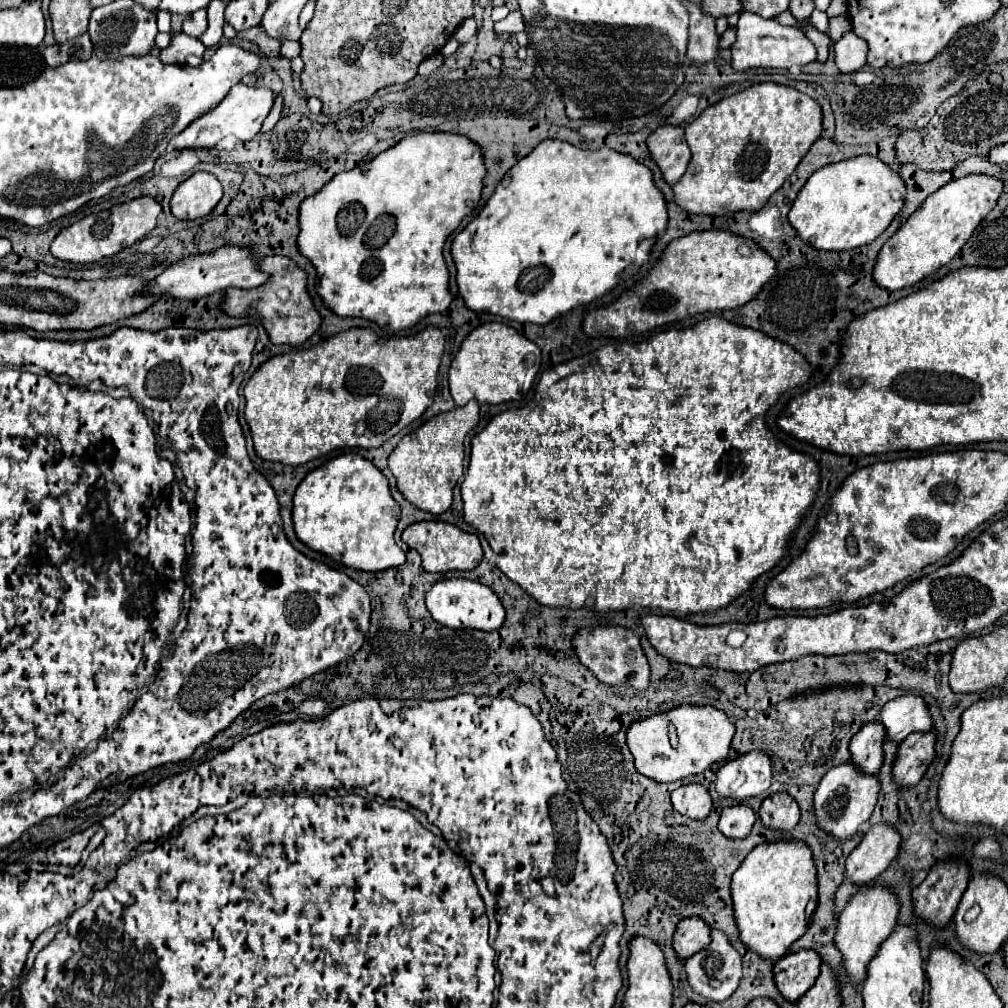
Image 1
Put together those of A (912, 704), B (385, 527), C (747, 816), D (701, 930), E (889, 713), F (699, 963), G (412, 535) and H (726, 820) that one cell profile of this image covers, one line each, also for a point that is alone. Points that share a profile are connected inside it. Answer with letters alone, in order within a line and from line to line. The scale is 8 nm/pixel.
A E
B
C H
D
F
G

